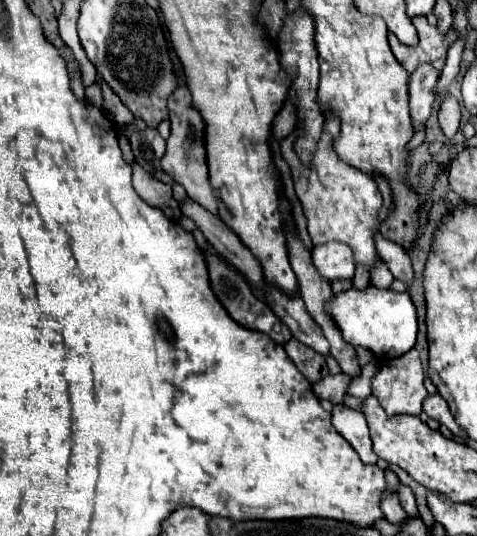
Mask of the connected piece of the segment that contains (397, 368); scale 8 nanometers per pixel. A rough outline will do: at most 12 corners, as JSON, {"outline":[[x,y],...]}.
{"outline":[[413,348],[383,364],[373,396],[387,416],[421,414],[427,396]]}

